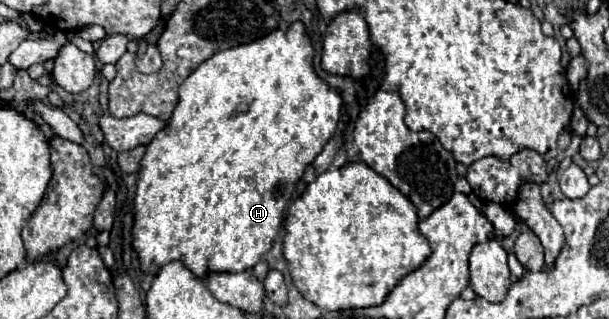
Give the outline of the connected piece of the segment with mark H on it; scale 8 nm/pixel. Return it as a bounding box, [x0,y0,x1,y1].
[130,22,342,280]

